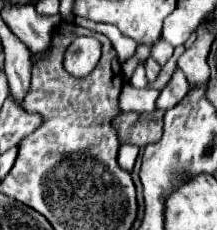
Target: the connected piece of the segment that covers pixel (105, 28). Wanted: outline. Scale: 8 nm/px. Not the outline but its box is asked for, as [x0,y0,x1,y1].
[75,17,139,64]

